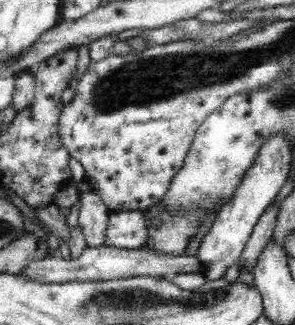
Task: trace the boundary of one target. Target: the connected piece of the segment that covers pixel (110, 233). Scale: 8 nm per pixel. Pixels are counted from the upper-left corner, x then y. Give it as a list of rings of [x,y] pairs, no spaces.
[[[145,211],[112,212],[109,216],[105,245],[117,249],[142,249],[147,242],[147,217]]]

